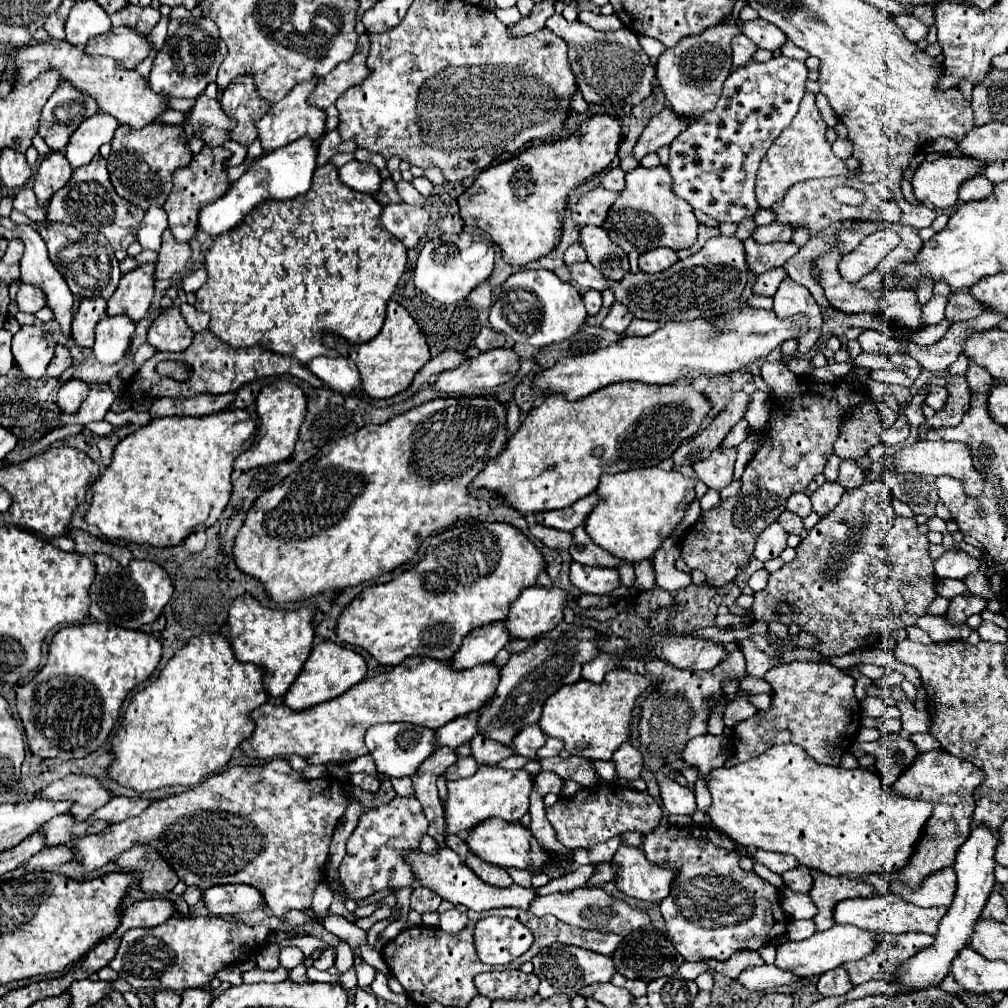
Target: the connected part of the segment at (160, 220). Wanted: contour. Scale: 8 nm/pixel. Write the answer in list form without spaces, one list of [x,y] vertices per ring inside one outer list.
[[[153,206],[145,212],[145,218],[141,220],[139,232],[137,232],[137,242],[145,248],[145,250],[159,250],[161,246],[161,234],[169,228],[165,210],[159,206]]]

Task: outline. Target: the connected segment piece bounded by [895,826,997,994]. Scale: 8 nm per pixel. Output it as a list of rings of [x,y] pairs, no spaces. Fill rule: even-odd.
[[[975,826],[971,830],[971,836],[967,838],[967,842],[959,848],[957,860],[953,866],[957,872],[955,900],[953,900],[951,908],[947,910],[947,914],[939,922],[939,930],[937,930],[933,946],[923,948],[921,952],[911,956],[905,964],[901,964],[897,968],[895,984],[899,984],[901,994],[917,992],[917,990],[929,988],[929,986],[939,986],[943,982],[943,978],[949,974],[951,962],[957,958],[961,948],[967,946],[967,942],[973,934],[973,928],[975,928],[977,920],[981,918],[981,910],[987,904],[987,898],[995,886],[995,876],[993,876],[993,872],[995,872],[995,848],[997,848],[997,838],[987,826]]]

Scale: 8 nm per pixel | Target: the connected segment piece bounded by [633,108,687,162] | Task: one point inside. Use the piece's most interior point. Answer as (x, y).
(662, 129)

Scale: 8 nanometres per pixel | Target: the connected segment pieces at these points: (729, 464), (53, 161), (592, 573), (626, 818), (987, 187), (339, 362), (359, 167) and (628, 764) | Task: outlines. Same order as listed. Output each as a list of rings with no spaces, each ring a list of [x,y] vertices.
[[[717,448],[717,452],[711,452],[709,458],[693,464],[693,470],[709,488],[723,490],[731,482],[735,456],[737,448]]]
[[[51,152],[47,158],[43,158],[33,180],[33,192],[41,208],[45,208],[51,196],[67,184],[67,180],[71,178],[71,172],[73,168],[61,152]]]
[[[577,562],[571,564],[569,580],[583,594],[595,594],[595,596],[605,596],[621,586],[617,568],[593,568]]]
[[[597,782],[595,786],[581,788],[569,796],[567,804],[557,800],[555,806],[547,808],[547,818],[557,832],[557,840],[567,848],[589,848],[591,844],[607,842],[611,836],[621,832],[641,832],[647,834],[659,826],[657,806],[651,806],[651,796],[635,788],[625,788],[619,782]]]
[[[973,176],[973,180],[965,180],[965,184],[961,184],[959,200],[963,200],[963,202],[981,200],[981,198],[985,198],[991,190],[993,190],[993,184],[991,184],[989,180],[985,180],[983,176]]]
[[[315,358],[309,362],[309,370],[335,392],[345,396],[361,392],[361,374],[357,372],[357,366],[347,358]]]
[[[351,160],[339,168],[339,180],[349,188],[367,194],[375,194],[377,188],[381,186],[379,170],[373,164],[365,164],[357,160]]]
[[[629,742],[621,744],[621,748],[611,758],[617,764],[619,778],[625,780],[639,780],[643,772],[643,754],[639,748],[631,746]]]

